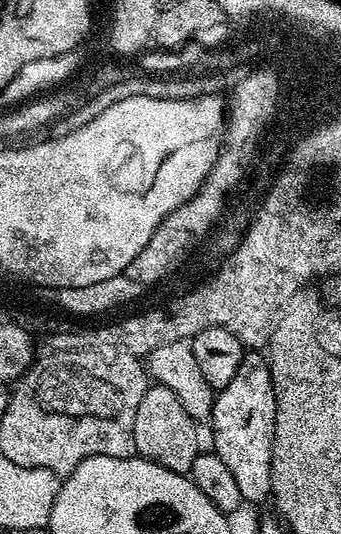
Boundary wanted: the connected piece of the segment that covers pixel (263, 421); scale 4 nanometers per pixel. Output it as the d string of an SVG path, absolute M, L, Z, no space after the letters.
M262 353L243 354L236 377L228 381L215 394L212 424L214 423L213 454L228 465L232 478L240 489L240 497L247 504L262 503L271 498L272 445L274 444L274 422L276 421L276 397L270 376L267 356Z

